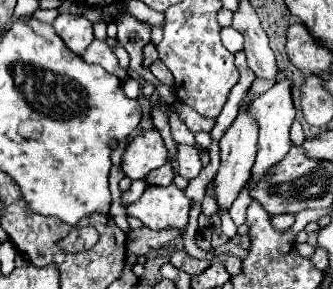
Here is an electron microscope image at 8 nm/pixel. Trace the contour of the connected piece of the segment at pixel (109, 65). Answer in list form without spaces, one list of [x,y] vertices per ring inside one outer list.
[[[93,40],[81,58],[83,58],[85,62],[89,62],[89,64],[99,64],[99,66],[103,66],[107,72],[115,74],[119,80],[125,80],[125,78],[127,78],[127,72],[117,64],[115,54],[111,52],[109,44],[103,42],[103,40]]]

